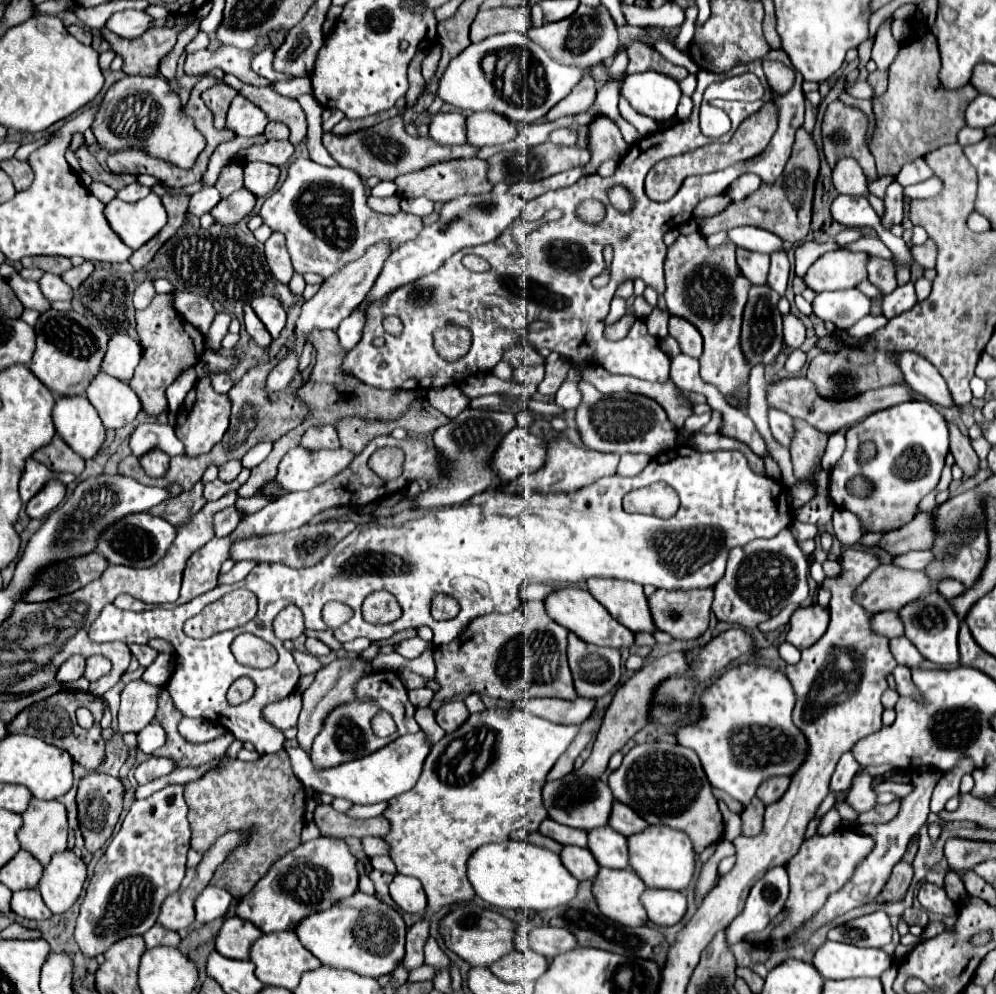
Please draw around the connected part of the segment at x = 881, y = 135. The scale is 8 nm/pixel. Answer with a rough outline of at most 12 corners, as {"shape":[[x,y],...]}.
{"shape":[[932,31],[900,47],[872,99],[878,175],[956,143],[978,91],[938,83]]}

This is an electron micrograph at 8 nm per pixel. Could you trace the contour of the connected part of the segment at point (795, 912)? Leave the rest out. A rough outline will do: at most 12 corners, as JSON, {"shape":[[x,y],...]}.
{"shape":[[854,829],[806,839],[786,863],[788,939],[874,847]]}

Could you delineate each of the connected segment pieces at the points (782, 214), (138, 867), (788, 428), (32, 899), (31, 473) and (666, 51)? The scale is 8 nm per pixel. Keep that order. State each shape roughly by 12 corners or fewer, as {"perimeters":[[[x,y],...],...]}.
{"perimeters":[[[804,127],[776,187],[762,185],[698,227],[752,225],[790,243],[810,231],[820,155]],[[186,785],[134,801],[94,869],[74,939],[144,935],[180,889]],[[770,409],[774,439],[790,449],[796,433],[792,417]],[[36,889],[16,891],[12,911],[26,919],[50,919]],[[28,459],[20,479],[26,505],[50,479],[68,485],[76,475],[56,473]],[[658,41],[658,49],[668,61],[686,67],[692,75],[700,67],[682,55],[674,45]]]}

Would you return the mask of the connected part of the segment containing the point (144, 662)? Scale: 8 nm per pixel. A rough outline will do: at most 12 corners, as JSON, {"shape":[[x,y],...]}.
{"shape":[[130,645],[132,655],[144,668],[150,666],[158,651],[148,645]]}

